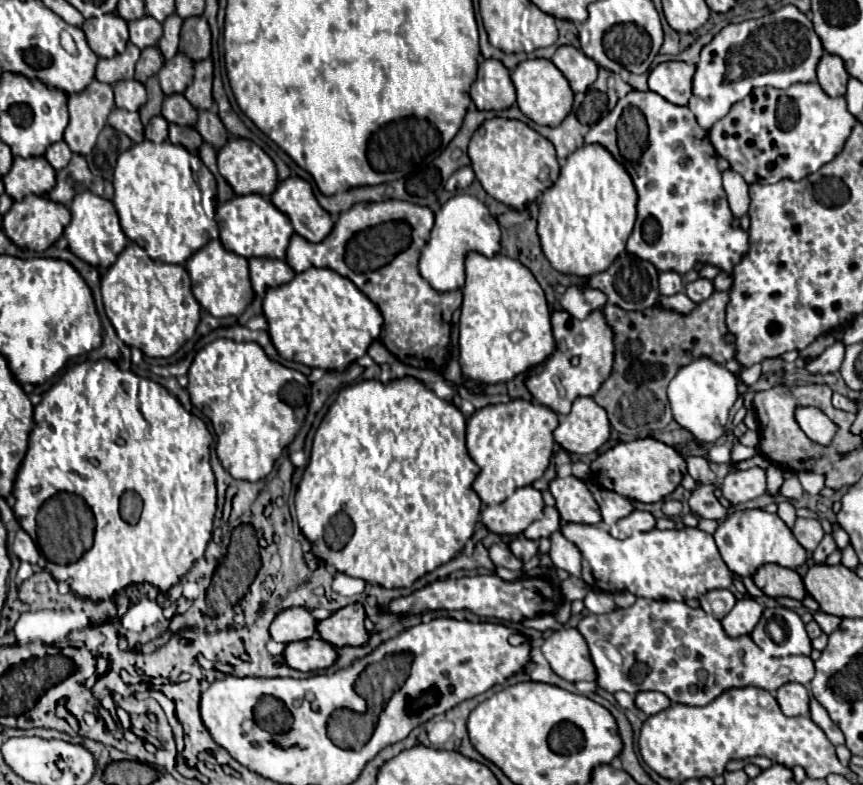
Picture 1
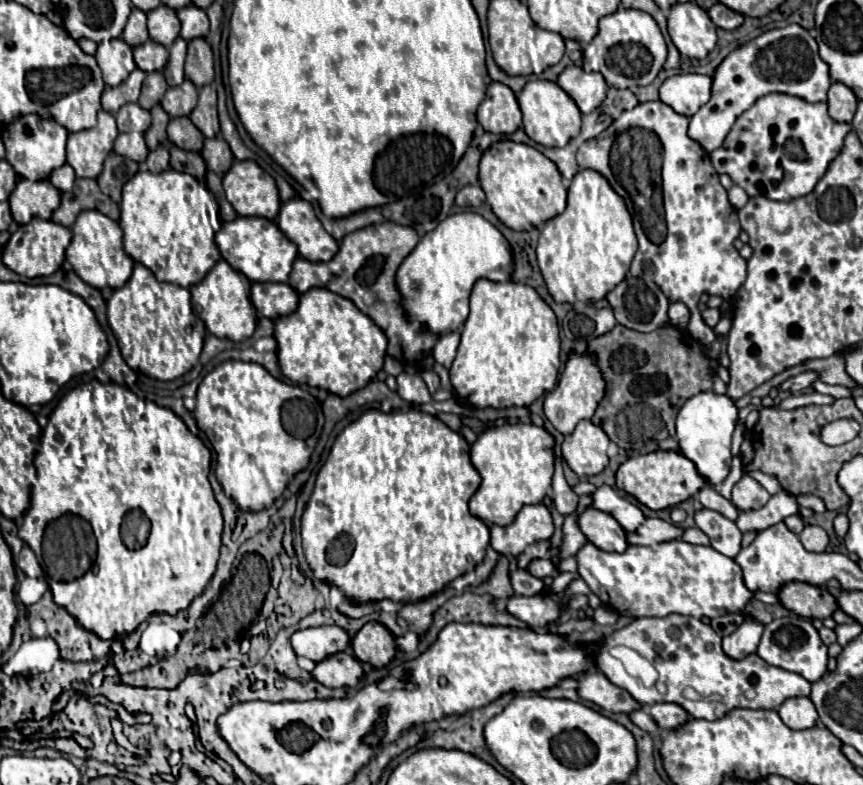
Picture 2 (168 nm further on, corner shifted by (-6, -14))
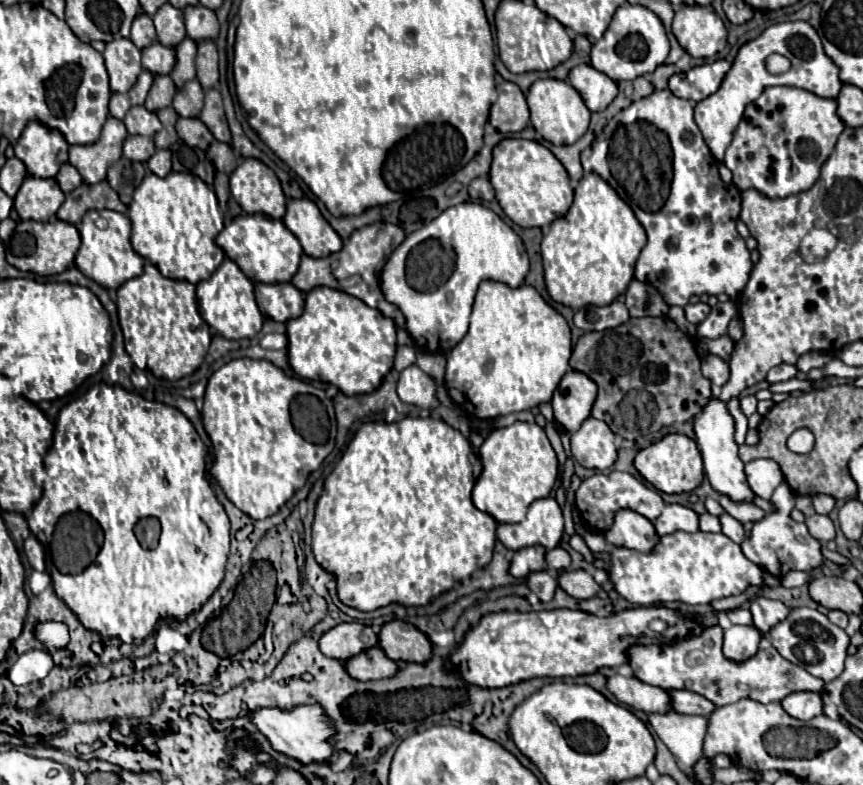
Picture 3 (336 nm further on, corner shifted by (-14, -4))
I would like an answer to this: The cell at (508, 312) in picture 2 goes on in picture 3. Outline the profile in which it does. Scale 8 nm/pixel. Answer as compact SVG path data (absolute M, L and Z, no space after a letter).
M485 280L479 284L469 332L449 352L445 368L445 388L451 400L479 420L495 420L499 416L531 410L543 402L549 402L561 378L569 369L571 358L571 332L567 320L551 308L535 288L519 286L509 288L507 284Z

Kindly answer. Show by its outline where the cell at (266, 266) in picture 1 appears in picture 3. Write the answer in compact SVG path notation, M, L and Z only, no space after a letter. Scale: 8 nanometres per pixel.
M291 282L255 284L257 306L275 322L287 322L303 314L303 294Z

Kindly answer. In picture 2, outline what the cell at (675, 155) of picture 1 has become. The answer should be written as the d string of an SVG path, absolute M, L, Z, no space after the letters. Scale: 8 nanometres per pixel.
M655 100L635 106L629 112L623 112L607 128L607 132L601 132L595 140L587 140L587 144L581 144L577 152L579 168L591 168L601 172L609 182L613 180L613 172L609 166L609 154L611 144L615 140L615 134L621 134L623 130L631 126L641 126L647 130L653 130L661 144L663 144L663 208L665 208L665 236L659 238L647 238L647 246L639 244L639 250L631 262L631 274L653 280L663 288L665 296L675 302L683 302L691 310L691 320L687 324L689 334L699 340L703 346L711 344L711 332L703 320L697 320L697 308L703 292L707 294L719 294L723 298L731 298L737 288L743 284L747 276L747 262L741 258L737 248L733 246L735 238L741 232L737 210L729 204L727 192L719 182L719 174L713 168L709 154L701 148L701 144L687 136L689 118L679 116L673 108L667 104Z

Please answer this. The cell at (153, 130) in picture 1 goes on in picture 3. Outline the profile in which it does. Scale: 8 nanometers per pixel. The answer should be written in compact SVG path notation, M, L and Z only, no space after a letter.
M157 150L149 160L147 166L153 174L157 174L159 178L167 176L171 172L171 152L169 150Z

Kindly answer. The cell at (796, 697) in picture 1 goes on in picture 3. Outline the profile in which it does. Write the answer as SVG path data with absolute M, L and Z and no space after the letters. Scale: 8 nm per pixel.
M799 692L799 694L789 694L787 698L781 700L783 710L799 720L811 720L823 712L823 702L819 694L811 692Z

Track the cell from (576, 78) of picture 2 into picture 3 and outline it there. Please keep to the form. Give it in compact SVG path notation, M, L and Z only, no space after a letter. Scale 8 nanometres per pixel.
M579 64L569 72L569 84L581 94L591 112L603 112L617 96L617 82L589 64Z

